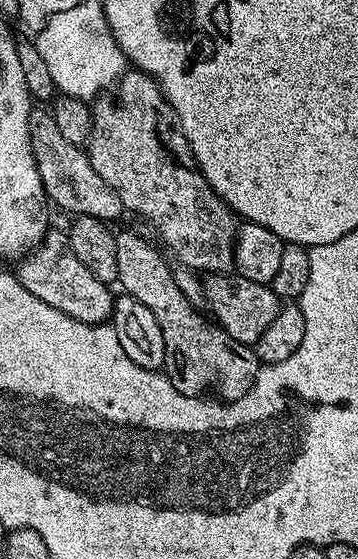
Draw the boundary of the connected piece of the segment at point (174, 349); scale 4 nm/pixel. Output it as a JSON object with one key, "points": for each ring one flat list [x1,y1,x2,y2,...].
{"points":[[136,231,119,232,116,235,116,253,118,260,118,277,116,283,123,294,134,297,154,313,158,325,162,328,162,337,166,341,166,361,162,371,168,376,170,385,178,389,183,395,198,395,201,397,215,397,220,401,231,401,246,394,254,385,256,375,261,369,261,362,256,358,255,350,242,341,234,341,234,337,226,334,220,326,200,316,201,312,178,289,174,281,174,270,168,267,166,260,160,256,159,251,152,247,148,239,143,239]]}

